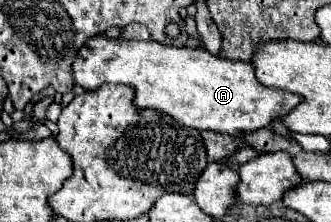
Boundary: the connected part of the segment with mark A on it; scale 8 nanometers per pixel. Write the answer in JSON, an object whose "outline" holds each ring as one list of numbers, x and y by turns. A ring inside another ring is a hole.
{"outline":[[105,34,89,38,79,50,73,62,73,80,85,90,99,90,103,84,131,86,135,88,133,104,139,110,151,108,189,128,231,136,265,128,301,102,297,94,261,86,253,76,251,62,223,60,203,48,169,46,153,40,135,42,107,38]]}

